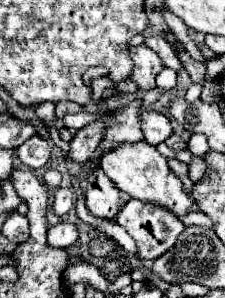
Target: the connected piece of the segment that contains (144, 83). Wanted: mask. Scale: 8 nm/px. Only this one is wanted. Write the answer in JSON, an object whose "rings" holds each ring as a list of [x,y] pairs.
{"rings":[[[137,45],[129,49],[131,59],[135,63],[133,73],[131,73],[131,81],[137,83],[137,87],[141,91],[149,91],[155,87],[155,75],[165,67],[163,61],[159,59],[159,55],[147,47],[147,45]]]}

